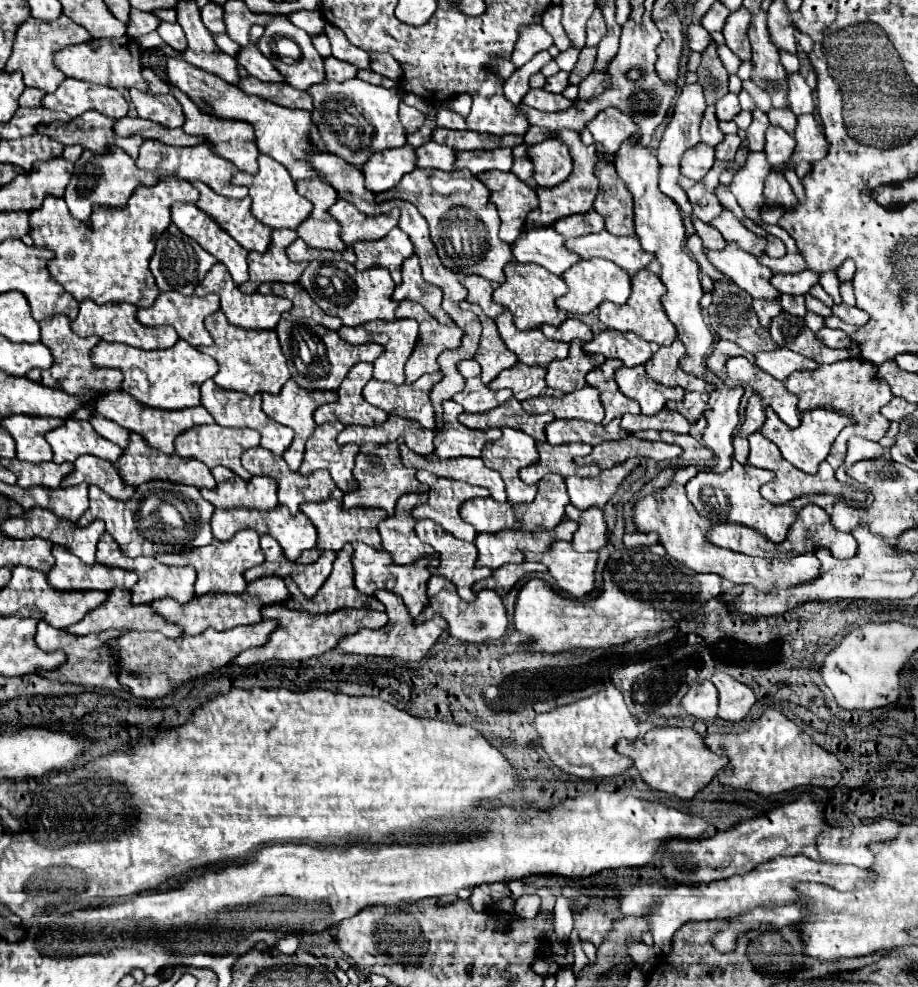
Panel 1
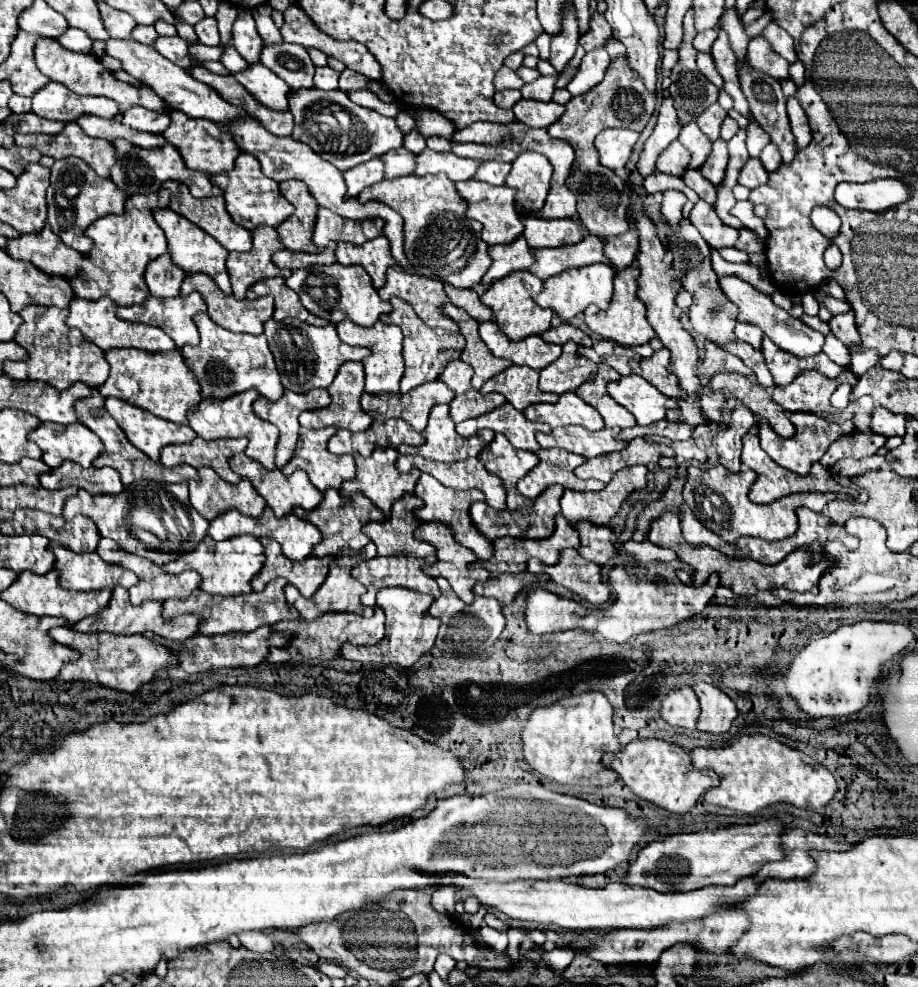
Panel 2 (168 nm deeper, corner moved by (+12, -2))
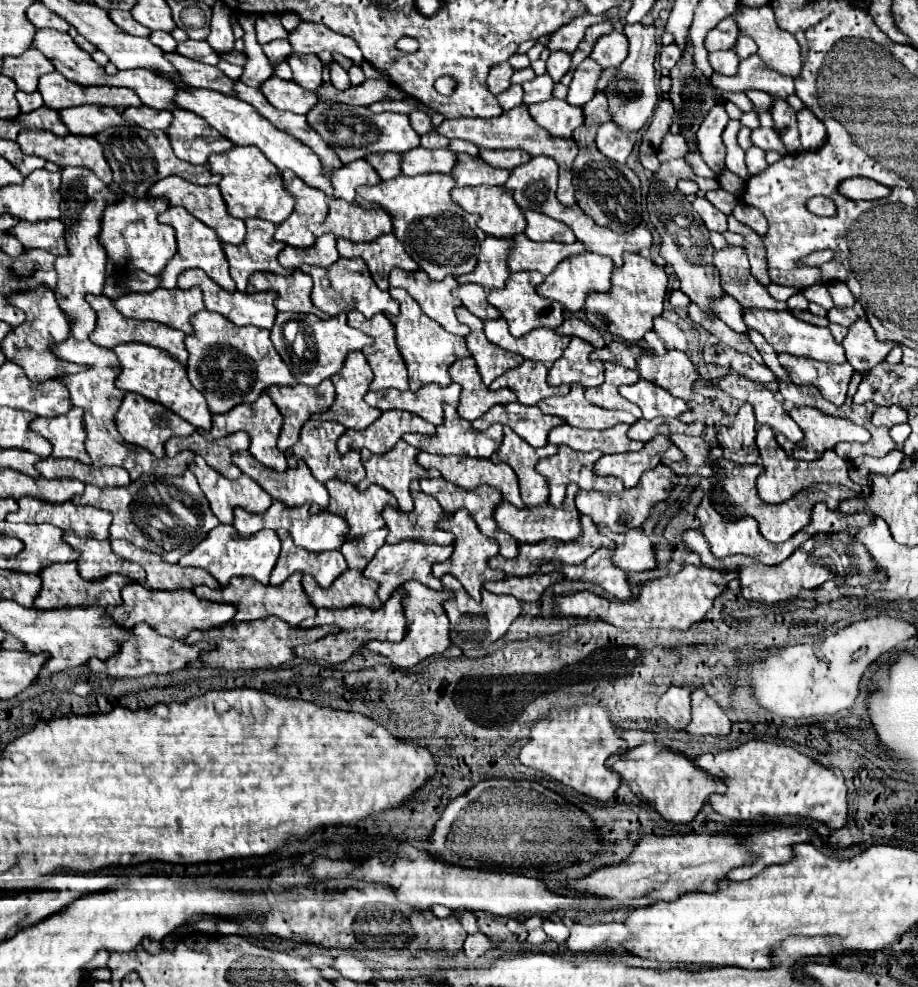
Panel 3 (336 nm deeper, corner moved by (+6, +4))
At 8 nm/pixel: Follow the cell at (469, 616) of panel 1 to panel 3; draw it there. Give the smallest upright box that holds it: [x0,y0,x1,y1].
[442,574,522,650]

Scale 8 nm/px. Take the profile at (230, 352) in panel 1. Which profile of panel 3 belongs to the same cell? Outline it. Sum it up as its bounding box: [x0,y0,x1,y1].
[186,310,296,412]

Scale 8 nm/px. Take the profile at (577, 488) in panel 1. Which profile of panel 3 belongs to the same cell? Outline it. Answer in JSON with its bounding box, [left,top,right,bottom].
[576,464,678,532]

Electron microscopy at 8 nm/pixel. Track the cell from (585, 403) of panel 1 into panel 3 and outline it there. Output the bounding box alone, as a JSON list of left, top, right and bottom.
[538,384,636,430]

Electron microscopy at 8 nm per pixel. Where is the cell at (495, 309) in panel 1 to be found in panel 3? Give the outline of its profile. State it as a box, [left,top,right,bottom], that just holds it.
[454,284,500,320]

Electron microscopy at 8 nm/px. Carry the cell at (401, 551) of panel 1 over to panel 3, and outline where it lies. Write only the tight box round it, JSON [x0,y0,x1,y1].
[384,480,454,544]

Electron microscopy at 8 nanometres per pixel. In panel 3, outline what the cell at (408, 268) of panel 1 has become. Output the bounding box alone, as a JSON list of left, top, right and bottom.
[390,268,470,336]

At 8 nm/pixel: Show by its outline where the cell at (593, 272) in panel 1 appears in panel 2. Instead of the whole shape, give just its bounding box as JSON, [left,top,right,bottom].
[534,264,614,322]

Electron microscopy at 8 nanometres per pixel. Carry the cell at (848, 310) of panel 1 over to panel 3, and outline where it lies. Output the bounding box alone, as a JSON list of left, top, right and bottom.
[842,320,894,376]

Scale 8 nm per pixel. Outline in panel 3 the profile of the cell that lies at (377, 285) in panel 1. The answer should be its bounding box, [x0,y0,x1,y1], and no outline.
[300,258,398,318]

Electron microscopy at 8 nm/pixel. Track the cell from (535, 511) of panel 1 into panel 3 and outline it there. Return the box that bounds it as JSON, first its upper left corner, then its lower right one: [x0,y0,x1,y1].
[496,484,582,544]

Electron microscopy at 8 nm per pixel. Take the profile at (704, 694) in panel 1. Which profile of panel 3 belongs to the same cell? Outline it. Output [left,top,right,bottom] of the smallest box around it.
[658,686,690,730]

